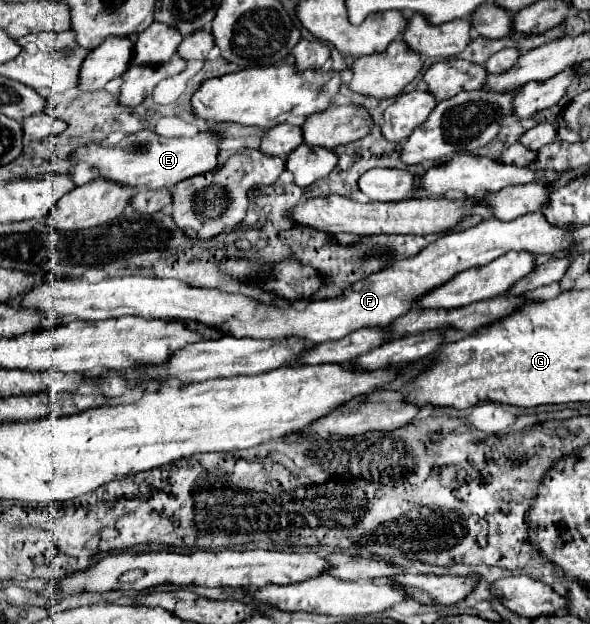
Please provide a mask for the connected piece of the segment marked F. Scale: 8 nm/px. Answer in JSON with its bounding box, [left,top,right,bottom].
[17,212,573,344]

